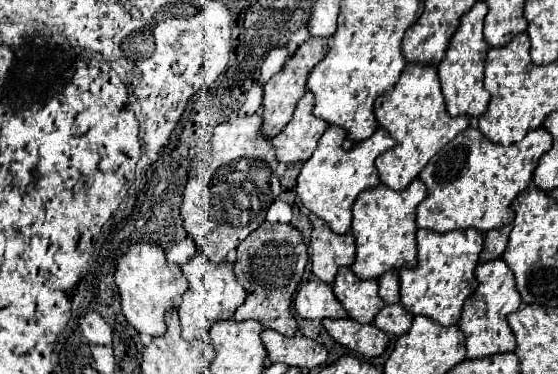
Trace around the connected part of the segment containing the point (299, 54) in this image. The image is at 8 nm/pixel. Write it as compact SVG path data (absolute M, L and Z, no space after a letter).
M307 39L297 51L295 55L289 59L289 63L277 73L273 75L265 85L263 85L263 125L261 125L261 133L265 137L275 137L281 133L281 129L289 123L297 101L303 97L303 93L307 91L307 75L311 71L311 67L315 67L315 63L323 61L325 55L329 51L329 39Z

